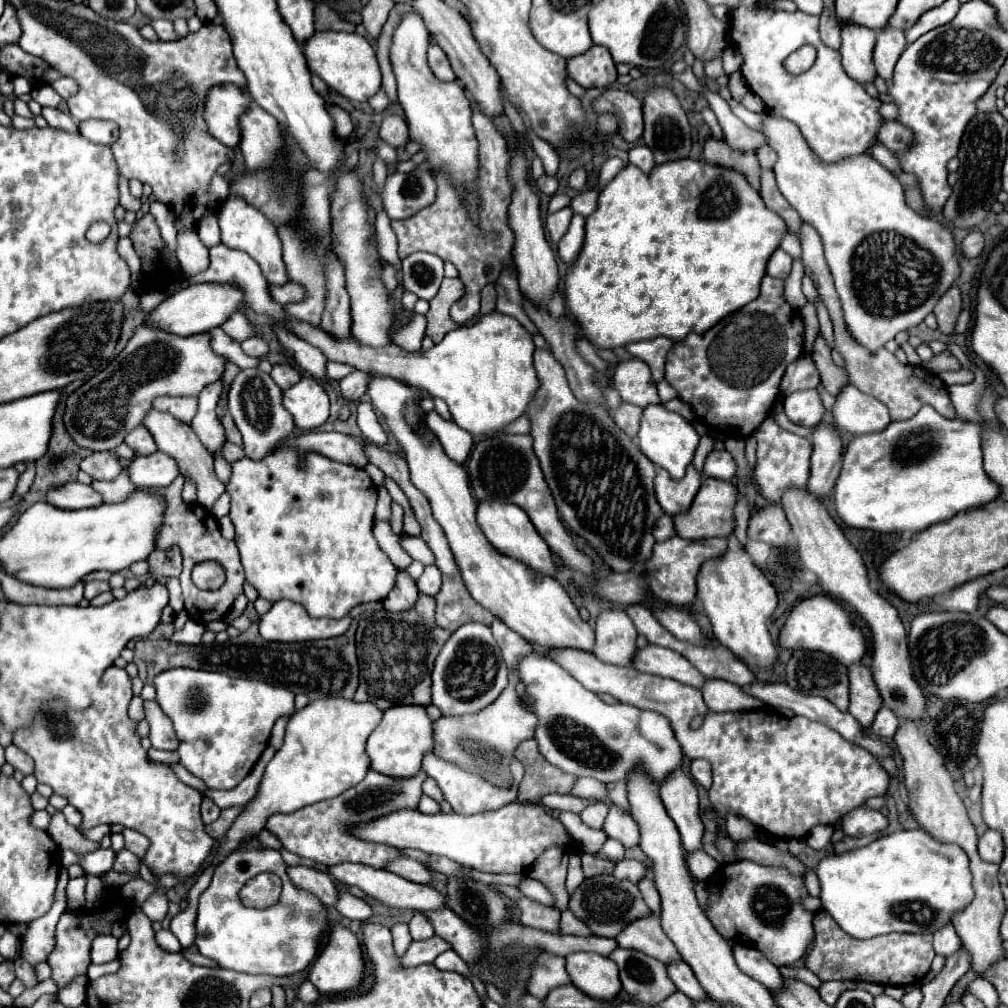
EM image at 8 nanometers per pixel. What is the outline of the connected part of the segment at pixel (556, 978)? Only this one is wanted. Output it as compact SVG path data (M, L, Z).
M538 953L528 977L528 993L542 999L550 989L570 983L564 963L564 957L556 957L552 953Z

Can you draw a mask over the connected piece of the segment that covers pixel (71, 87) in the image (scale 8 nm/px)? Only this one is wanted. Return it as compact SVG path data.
M60 77L60 79L52 81L52 87L54 87L54 91L56 91L62 99L70 99L70 97L76 93L76 85L74 85L74 81L70 81L68 77Z

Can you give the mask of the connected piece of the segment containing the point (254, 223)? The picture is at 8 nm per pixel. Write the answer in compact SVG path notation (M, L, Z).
M232 195L228 197L218 211L218 225L222 229L222 243L232 247L232 249L240 249L244 253L248 253L262 269L264 277L274 283L274 285L284 285L288 283L286 277L286 267L282 265L282 245L278 241L278 233L276 227L252 205L248 205L246 201L242 201L242 197Z

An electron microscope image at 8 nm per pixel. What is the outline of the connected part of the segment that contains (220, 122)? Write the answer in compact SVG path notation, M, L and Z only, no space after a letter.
M216 85L206 97L210 135L228 147L240 143L240 117L250 107L250 95L236 85Z

